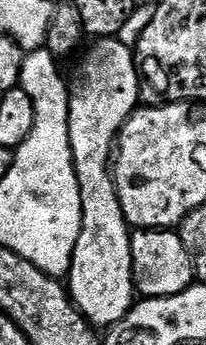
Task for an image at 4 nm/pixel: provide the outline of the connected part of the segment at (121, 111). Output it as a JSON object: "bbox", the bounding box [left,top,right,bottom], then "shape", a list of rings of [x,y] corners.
{"bbox":[67,37,143,328],"shape":[[[120,37],[99,38],[89,51],[84,51],[85,59],[77,70],[77,83],[72,83],[69,92],[69,139],[73,153],[73,167],[81,193],[81,231],[75,244],[73,263],[67,275],[69,297],[80,310],[81,315],[94,328],[108,328],[121,322],[135,305],[133,284],[133,261],[131,260],[131,227],[125,220],[125,213],[117,195],[117,184],[111,159],[115,154],[115,143],[126,120],[138,109],[143,98],[143,83],[137,73],[134,51]]]}

